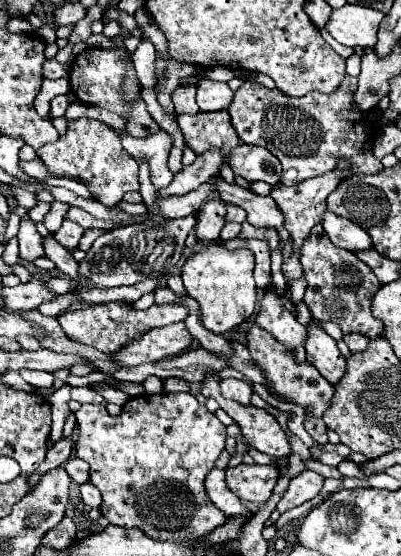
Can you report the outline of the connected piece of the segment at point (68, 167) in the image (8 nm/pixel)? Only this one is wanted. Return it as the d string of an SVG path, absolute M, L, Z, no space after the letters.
M75 119L69 121L67 125L67 133L63 137L57 139L57 143L49 143L45 147L41 147L41 151L37 151L39 159L45 163L47 171L53 177L67 177L67 179L75 179L75 181L83 181L91 193L91 197L99 203L103 203L105 207L113 207L123 199L123 193L127 191L139 191L139 165L135 159L129 159L129 153L121 147L121 137L107 127L101 121L93 121L93 119Z

